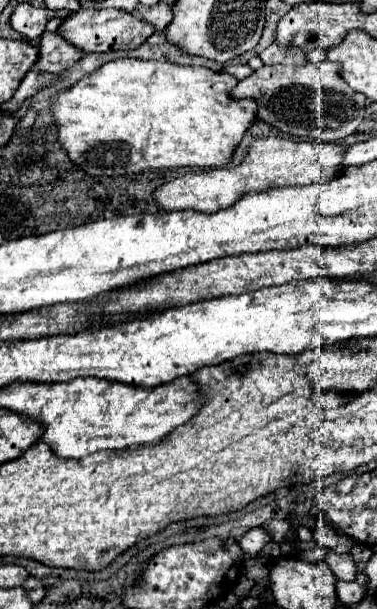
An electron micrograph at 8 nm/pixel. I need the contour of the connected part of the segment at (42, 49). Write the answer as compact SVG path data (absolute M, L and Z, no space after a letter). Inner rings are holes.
M43 32L37 50L39 50L39 58L35 62L35 68L41 72L65 74L75 62L83 58L83 52L79 48L65 42L55 32Z

